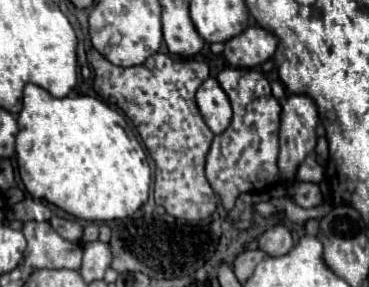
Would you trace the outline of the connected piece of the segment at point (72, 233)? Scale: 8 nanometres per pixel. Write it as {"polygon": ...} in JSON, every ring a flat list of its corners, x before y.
{"polygon":[[52,217,52,219,50,219,50,225,52,225,54,231,56,231,60,237,64,237,66,241,80,243,80,239,82,239,82,227,80,227,80,223,70,221,70,219,62,219,62,217]]}

